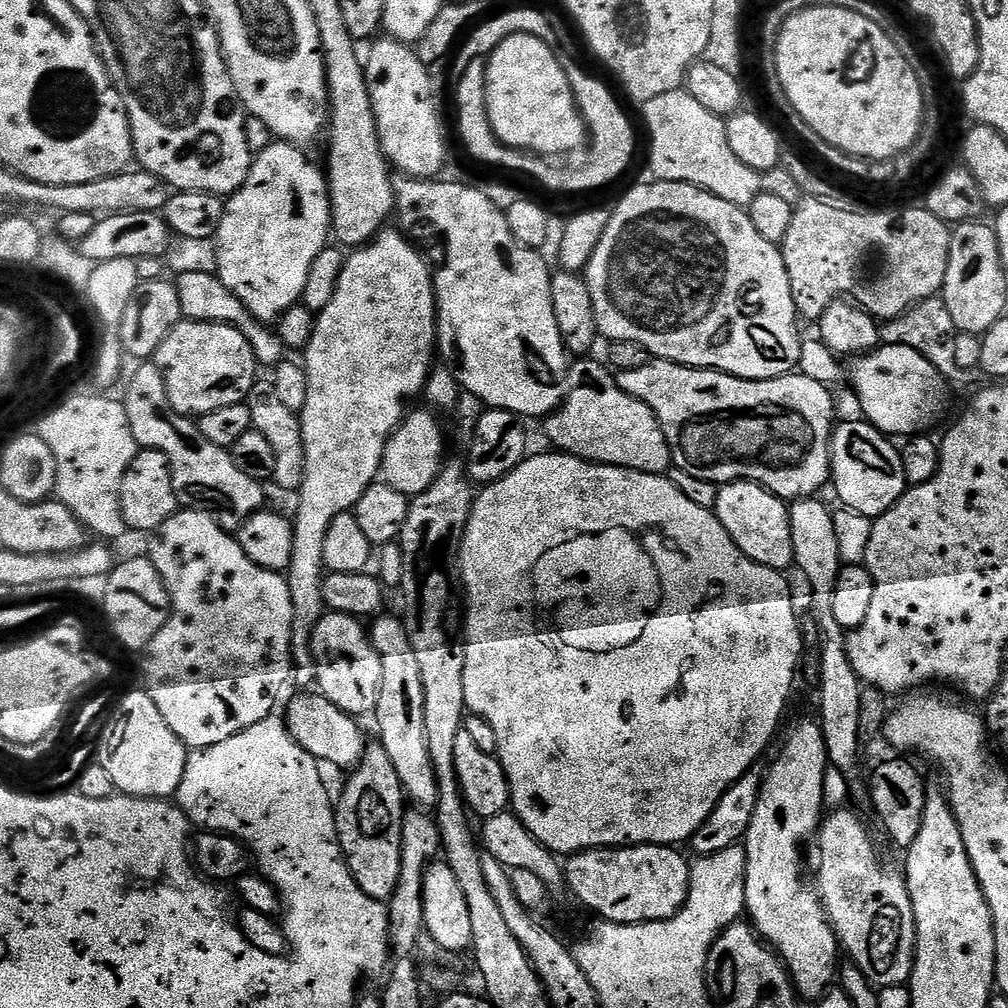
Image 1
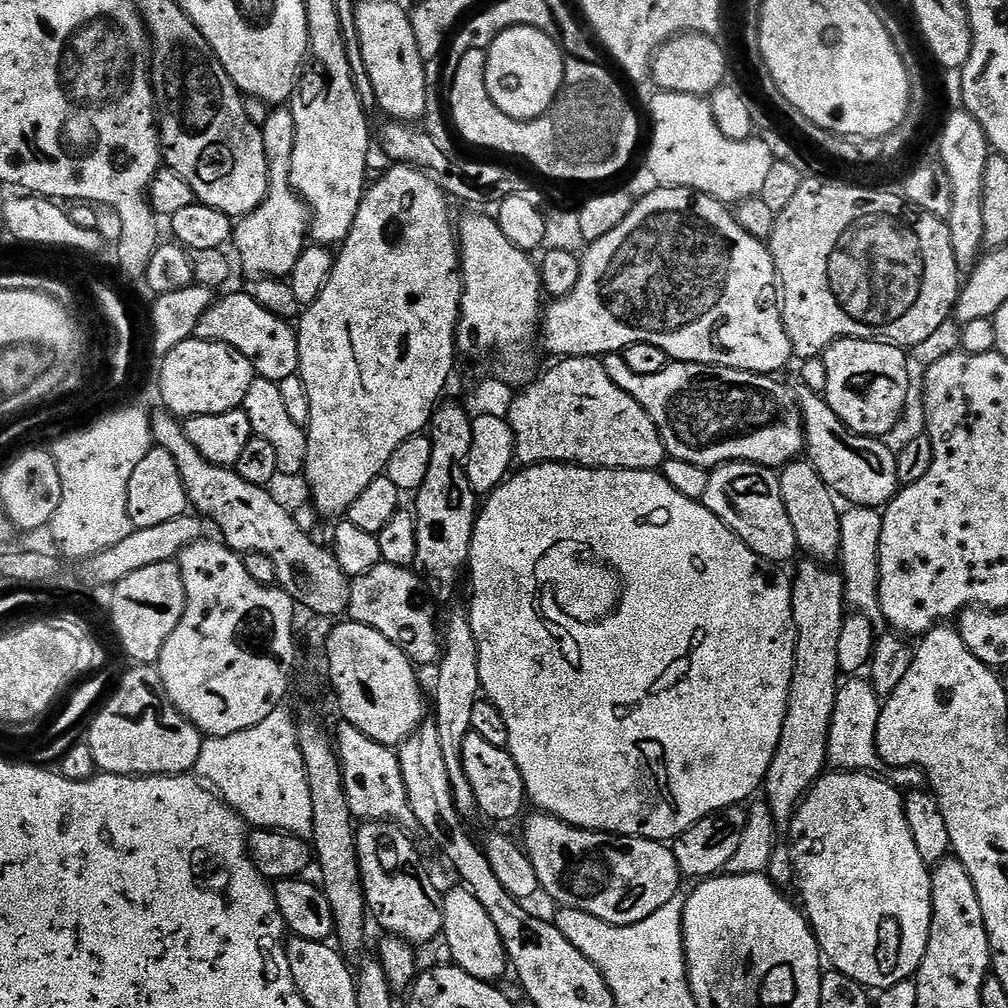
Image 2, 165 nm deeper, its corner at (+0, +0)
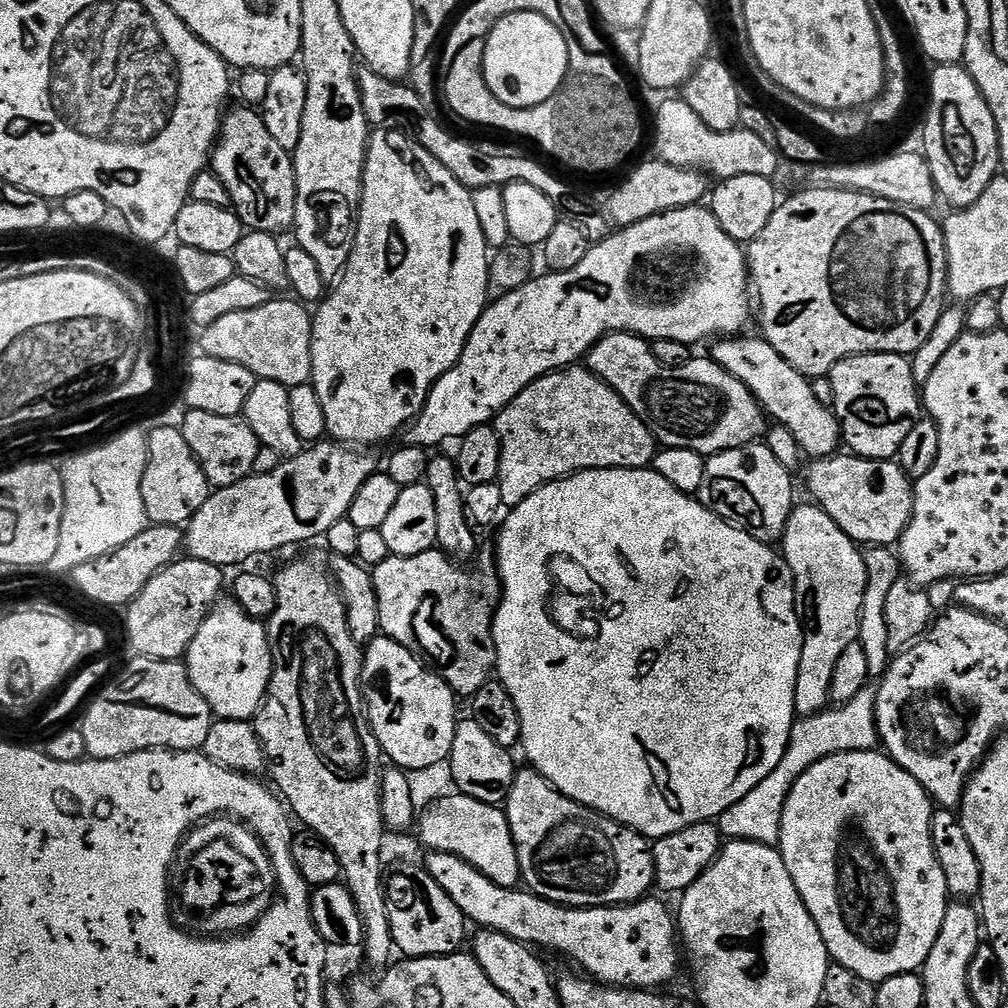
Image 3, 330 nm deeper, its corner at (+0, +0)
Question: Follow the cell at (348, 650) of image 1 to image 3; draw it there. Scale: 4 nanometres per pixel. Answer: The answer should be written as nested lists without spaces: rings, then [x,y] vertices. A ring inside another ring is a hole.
[[[378,634],[362,652],[360,666],[360,691],[364,694],[364,706],[368,713],[368,725],[378,738],[380,751],[395,767],[409,774],[424,772],[435,764],[449,759],[454,746],[454,730],[458,723],[456,703],[458,697],[442,677],[437,676],[415,652],[406,650],[389,636]]]

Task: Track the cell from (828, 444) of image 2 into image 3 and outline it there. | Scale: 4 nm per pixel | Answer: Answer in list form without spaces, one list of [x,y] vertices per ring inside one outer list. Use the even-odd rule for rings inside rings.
[[[741,334],[735,338],[720,338],[711,345],[710,358],[722,366],[734,378],[738,378],[754,394],[754,398],[777,425],[783,426],[794,434],[801,453],[808,458],[837,455],[841,447],[840,421],[829,405],[814,398],[812,380],[803,376],[786,358],[774,350],[767,340],[759,335]],[[716,344],[716,345],[715,345]]]

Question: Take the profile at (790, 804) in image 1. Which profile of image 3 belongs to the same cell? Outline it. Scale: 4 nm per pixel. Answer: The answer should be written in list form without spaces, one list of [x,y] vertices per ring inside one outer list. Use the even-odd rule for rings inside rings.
[[[797,503],[793,507],[782,537],[782,555],[790,566],[796,587],[796,612],[804,625],[802,662],[798,662],[798,682],[794,686],[794,706],[800,718],[817,716],[829,707],[830,681],[834,678],[838,658],[842,658],[842,650],[846,650],[846,646],[857,643],[860,638],[860,615],[868,581],[864,552],[856,541],[851,540],[838,526],[838,522],[834,522],[830,514],[821,510],[819,504],[807,503]]]

